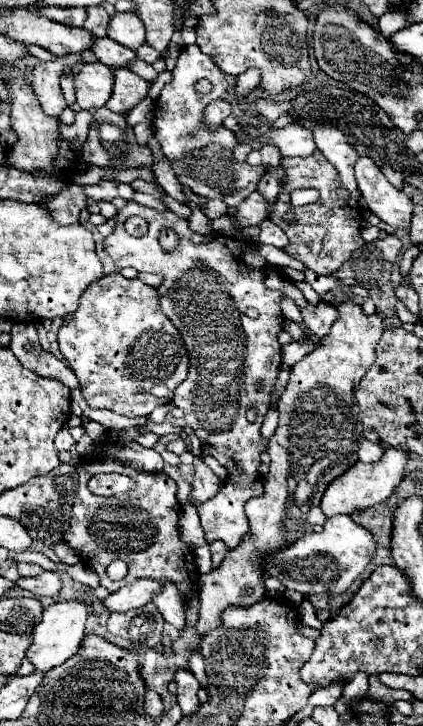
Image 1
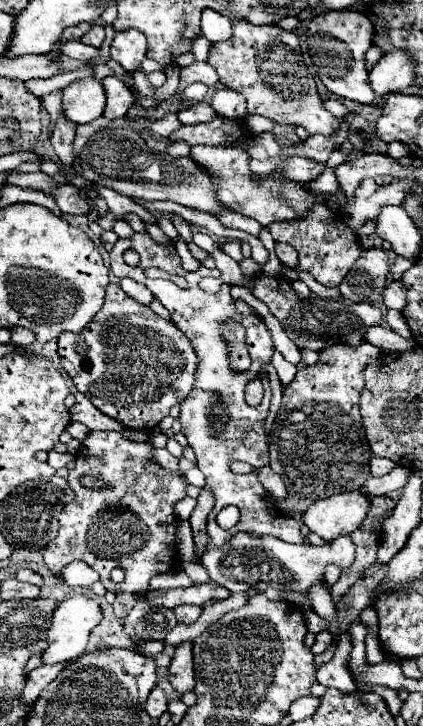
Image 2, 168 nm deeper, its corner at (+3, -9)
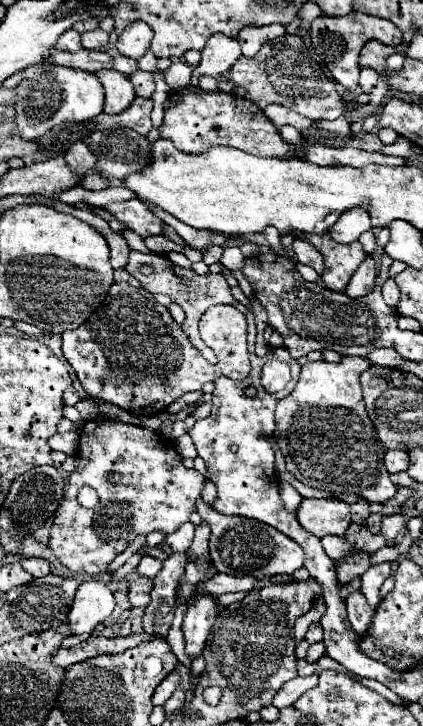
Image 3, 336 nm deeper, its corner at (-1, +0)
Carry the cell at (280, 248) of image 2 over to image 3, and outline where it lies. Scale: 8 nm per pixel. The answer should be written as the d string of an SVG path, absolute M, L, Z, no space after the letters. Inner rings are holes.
M296 238L296 240L294 240L294 244L292 244L292 250L294 250L296 260L298 260L300 264L312 266L318 274L322 274L322 270L324 270L324 260L322 260L322 254L320 254L320 252L318 252L318 250L310 244L310 242Z

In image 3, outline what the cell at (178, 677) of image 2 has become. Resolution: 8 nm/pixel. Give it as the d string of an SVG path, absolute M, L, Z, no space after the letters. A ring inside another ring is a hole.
M196 594L194 602L188 606L184 614L184 640L186 640L186 652L190 658L202 654L204 642L210 634L210 626L214 624L214 618L218 616L218 600L210 598L210 594Z

